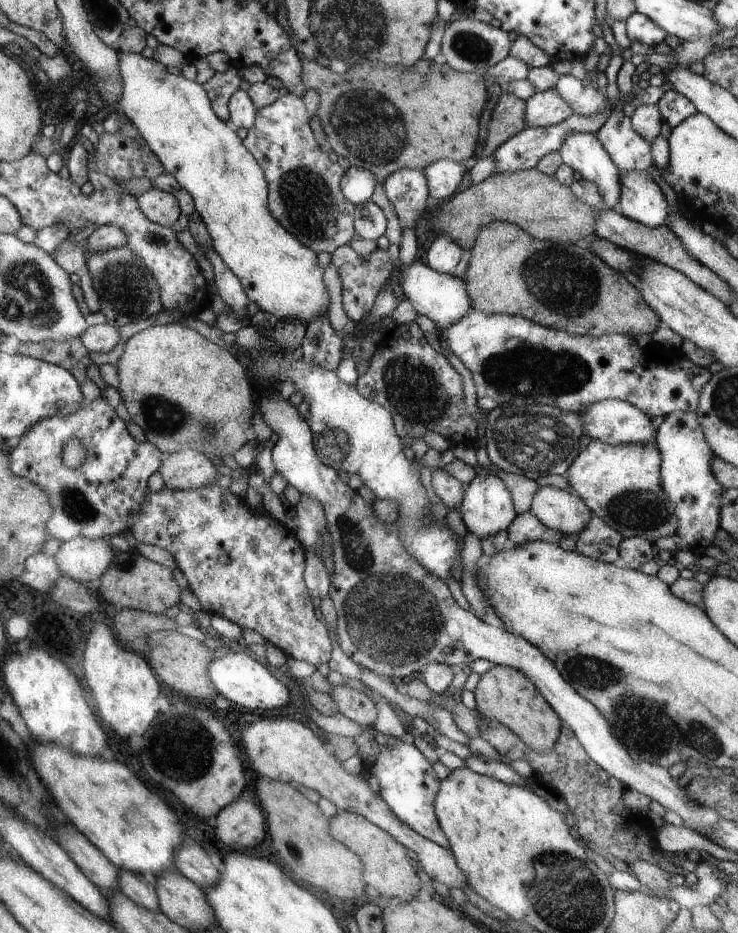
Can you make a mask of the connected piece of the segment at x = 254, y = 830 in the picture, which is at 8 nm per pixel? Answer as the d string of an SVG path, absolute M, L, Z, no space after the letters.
M236 800L218 812L214 830L226 846L251 851L260 846L266 836L266 818L258 804Z

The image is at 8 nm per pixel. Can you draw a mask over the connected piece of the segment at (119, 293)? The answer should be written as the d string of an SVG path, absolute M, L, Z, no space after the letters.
M116 248L104 254L85 254L88 272L92 279L92 286L100 298L100 310L116 329L127 323L146 320L154 314L163 311L162 301L159 299L158 284L143 262L131 249Z

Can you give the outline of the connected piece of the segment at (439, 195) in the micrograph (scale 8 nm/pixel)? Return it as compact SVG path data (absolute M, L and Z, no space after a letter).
M440 160L430 164L422 170L428 178L428 193L434 199L445 200L458 191L460 182L462 182L466 173L466 167L460 162L452 160Z

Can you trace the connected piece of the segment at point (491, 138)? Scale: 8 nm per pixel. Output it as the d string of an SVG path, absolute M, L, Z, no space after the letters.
M502 91L488 124L486 140L478 152L479 159L492 155L504 142L525 130L527 126L524 114L525 102L510 92Z

